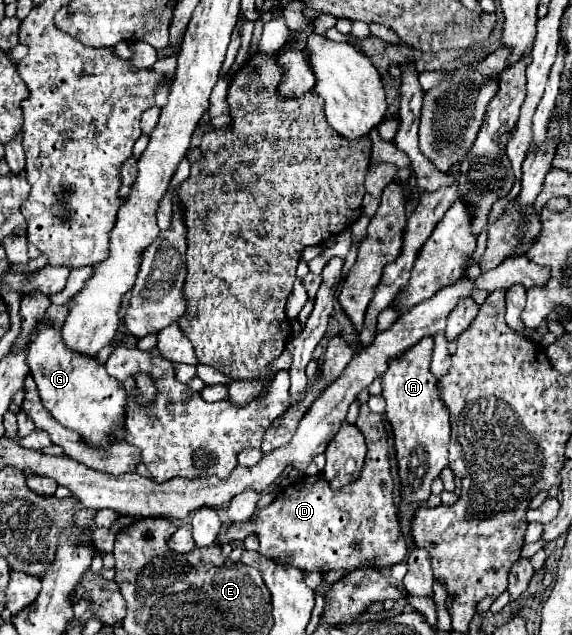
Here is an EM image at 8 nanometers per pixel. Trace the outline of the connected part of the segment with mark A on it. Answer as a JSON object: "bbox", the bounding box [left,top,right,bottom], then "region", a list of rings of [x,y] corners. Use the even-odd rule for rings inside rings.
{"bbox":[382,336,450,502],"region":[[[426,336],[400,358],[392,358],[382,376],[382,398],[386,400],[386,418],[392,426],[398,476],[402,486],[408,476],[408,502],[426,502],[432,480],[448,466],[450,418],[436,392],[436,378],[430,372],[434,338]]]}

